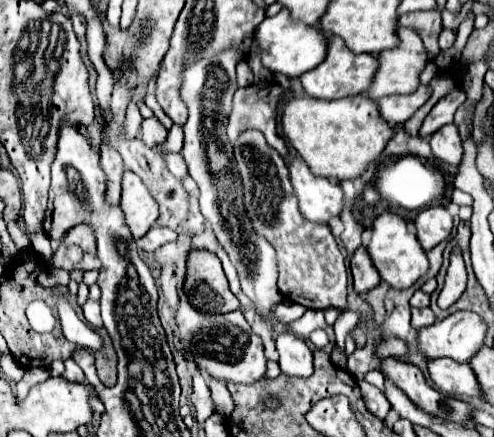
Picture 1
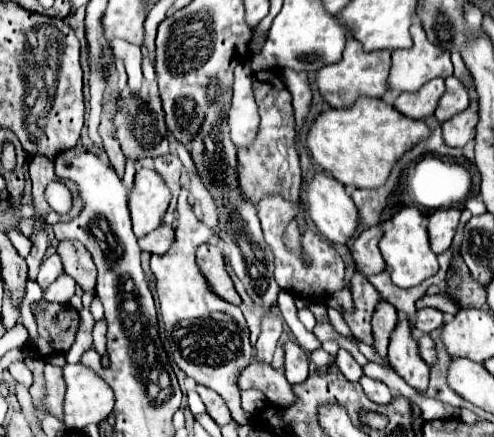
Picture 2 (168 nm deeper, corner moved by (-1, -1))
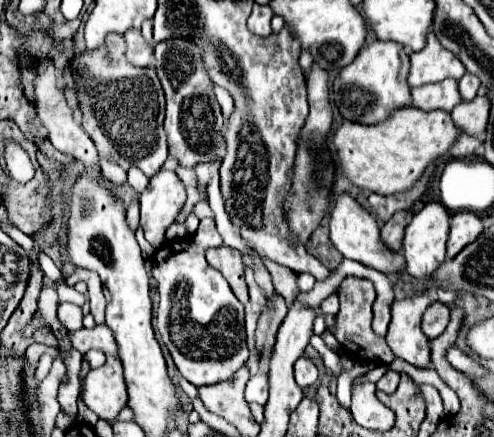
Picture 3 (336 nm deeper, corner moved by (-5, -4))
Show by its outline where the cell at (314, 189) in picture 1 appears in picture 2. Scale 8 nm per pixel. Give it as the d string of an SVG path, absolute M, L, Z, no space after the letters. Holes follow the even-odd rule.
M316 173L306 185L306 197L308 197L308 205L306 205L308 215L312 217L320 235L334 245L348 245L348 241L354 237L358 229L358 209L352 197L344 191L344 185L338 183L328 173Z

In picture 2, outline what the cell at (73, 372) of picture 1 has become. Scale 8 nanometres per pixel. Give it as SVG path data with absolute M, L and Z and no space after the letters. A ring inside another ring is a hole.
M82 309L78 315L80 315L80 329L78 329L76 339L74 339L74 345L66 353L66 361L68 363L80 363L82 355L92 347L92 327L94 327L94 319L92 319L92 315L90 315L88 309Z

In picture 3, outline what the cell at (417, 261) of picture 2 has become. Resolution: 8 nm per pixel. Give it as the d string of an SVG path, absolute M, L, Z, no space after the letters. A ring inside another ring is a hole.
M428 202L418 214L412 216L402 240L402 256L406 260L406 268L404 268L406 274L410 274L416 280L424 280L424 278L430 278L438 270L438 266L446 258L444 246L446 246L446 234L450 226L448 218L450 218L450 212L438 202Z

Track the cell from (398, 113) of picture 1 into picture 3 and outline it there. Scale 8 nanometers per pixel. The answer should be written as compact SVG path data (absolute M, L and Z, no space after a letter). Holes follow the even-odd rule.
M448 78L438 84L426 84L422 88L412 88L412 106L430 112L430 110L446 110L450 112L456 104L460 104L458 84Z

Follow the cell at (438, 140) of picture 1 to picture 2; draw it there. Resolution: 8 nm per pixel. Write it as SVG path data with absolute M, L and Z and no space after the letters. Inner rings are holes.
M470 103L460 115L452 115L444 125L444 141L450 147L464 147L470 139L476 135L476 123L478 123L478 105Z

